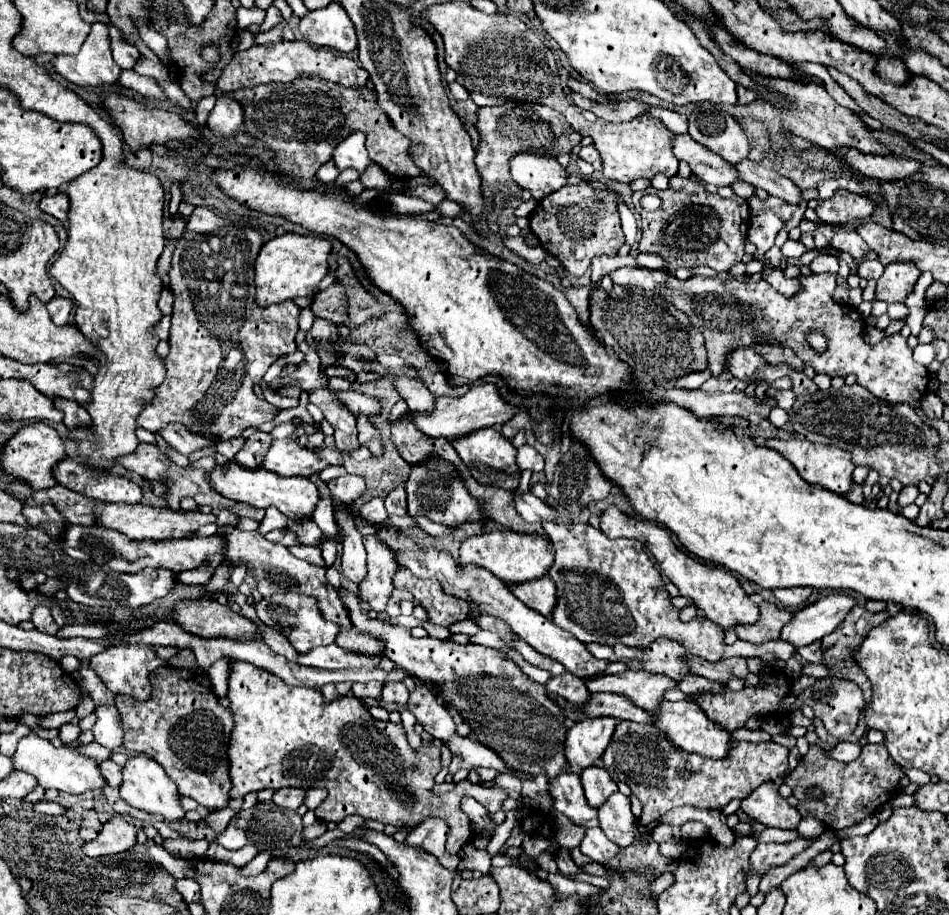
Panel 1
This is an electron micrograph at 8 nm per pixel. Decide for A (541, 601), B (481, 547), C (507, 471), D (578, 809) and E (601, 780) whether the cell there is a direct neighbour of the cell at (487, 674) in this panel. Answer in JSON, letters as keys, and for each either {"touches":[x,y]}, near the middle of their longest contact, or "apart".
{"A":"apart","B":"apart","C":"apart","D":{"touches":[558,773]},"E":"apart"}

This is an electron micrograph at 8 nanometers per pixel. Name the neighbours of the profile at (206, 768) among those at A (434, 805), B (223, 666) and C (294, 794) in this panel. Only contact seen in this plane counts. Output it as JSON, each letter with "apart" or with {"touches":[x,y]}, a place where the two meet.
{"A":{"touches":[227,751]},"B":{"touches":[212,685]},"C":"apart"}

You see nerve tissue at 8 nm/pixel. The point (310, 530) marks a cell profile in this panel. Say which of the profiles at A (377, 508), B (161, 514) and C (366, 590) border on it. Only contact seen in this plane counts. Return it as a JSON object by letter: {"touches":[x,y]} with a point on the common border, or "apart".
{"A":"apart","B":"apart","C":"apart"}

